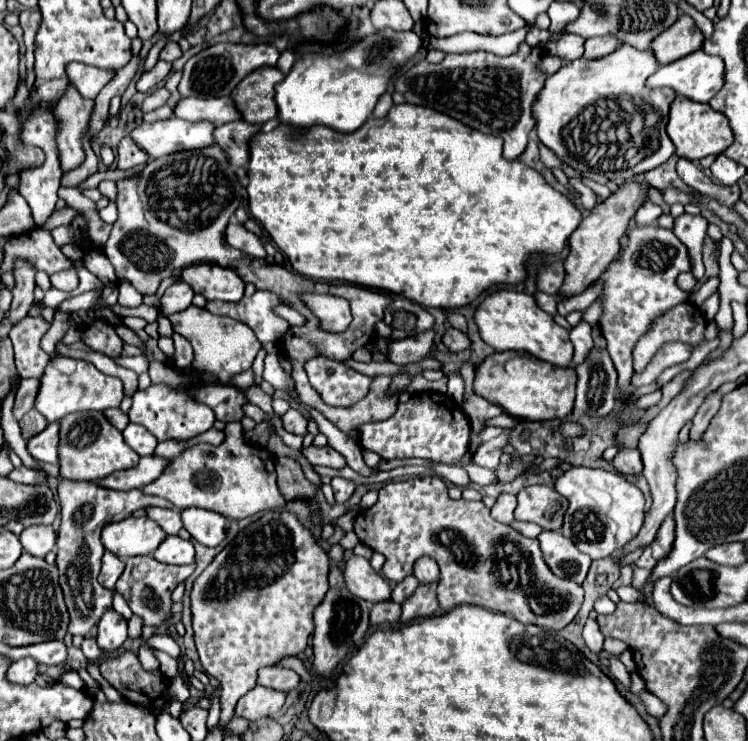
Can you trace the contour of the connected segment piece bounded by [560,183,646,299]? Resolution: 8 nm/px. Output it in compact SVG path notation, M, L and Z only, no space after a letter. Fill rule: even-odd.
M624 183L616 193L612 193L610 199L596 205L588 217L582 219L580 227L570 235L570 253L564 259L566 277L562 283L560 297L574 297L584 293L610 265L612 259L616 259L616 253L620 253L620 239L628 229L628 221L634 217L638 205L646 199L646 185L642 183Z

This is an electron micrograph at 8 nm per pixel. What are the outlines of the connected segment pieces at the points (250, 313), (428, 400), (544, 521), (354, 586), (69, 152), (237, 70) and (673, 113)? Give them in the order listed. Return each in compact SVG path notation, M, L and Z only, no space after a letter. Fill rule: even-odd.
M256 291L252 297L244 297L238 303L226 301L208 301L206 309L214 315L226 315L246 323L258 337L260 343L278 341L284 331L288 331L288 323L272 313L272 307L280 305L276 295L266 291Z
M420 393L412 395L406 403L398 405L398 411L382 423L368 423L358 429L360 445L378 453L382 459L430 459L444 465L456 465L468 451L470 421L448 395Z
M532 485L518 493L518 507L514 517L518 521L538 523L542 529L558 531L562 525L562 515L566 511L566 499L558 495L552 487Z
M356 555L350 557L344 569L344 579L348 591L368 603L390 601L390 583L380 573L376 573L366 559L360 559Z
M68 83L66 93L56 105L58 127L58 151L62 171L70 171L84 161L84 151L80 147L82 135L88 131L88 123L94 109L94 100L80 97L76 87Z
M224 41L224 43L210 45L186 61L178 91L182 97L192 97L192 95L196 95L196 97L210 97L210 95L222 97L222 95L230 95L232 89L240 83L240 79L244 79L248 73L252 73L258 67L276 65L278 57L280 57L278 49L274 45L268 45L268 43L244 45L244 43Z
M676 97L670 107L668 137L676 147L676 155L688 161L698 161L706 155L720 155L728 143L732 143L732 129L728 127L726 115L714 111L710 105L692 103L690 99Z

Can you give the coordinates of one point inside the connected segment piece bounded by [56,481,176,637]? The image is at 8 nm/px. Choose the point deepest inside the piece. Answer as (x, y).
(86, 508)

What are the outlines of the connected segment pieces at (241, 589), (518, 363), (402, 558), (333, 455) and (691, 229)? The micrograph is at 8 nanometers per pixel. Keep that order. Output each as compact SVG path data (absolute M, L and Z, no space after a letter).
M284 509L266 511L260 519L242 529L202 571L192 587L192 627L200 663L210 677L220 681L222 715L220 725L232 719L236 701L256 685L258 669L276 665L286 655L304 653L308 637L314 631L312 613L328 593L328 553L298 517Z
M496 351L476 367L472 387L476 395L502 407L512 417L524 421L562 419L574 407L576 373L572 369L560 371L550 363L540 363L540 359L532 359L532 355L524 351Z
M428 475L428 477L412 477L408 481L396 481L396 483L386 483L380 491L378 491L378 503L374 507L370 507L368 511L362 511L358 513L356 521L354 521L354 533L358 535L358 539L368 545L372 551L378 551L386 557L386 563L382 567L382 575L394 583L400 583L404 581L406 577L412 575L414 571L414 563L420 559L420 557L432 557L438 567L440 567L440 583L438 583L438 589L436 589L436 595L438 595L438 603L440 603L440 609L442 611L450 611L458 605L478 605L478 607L484 607L484 609L490 609L490 611L496 611L496 613L504 613L504 615L510 615L514 617L516 621L520 623L532 623L532 625L538 625L538 627L544 627L544 629L564 629L578 613L582 601L584 601L584 591L580 585L572 583L570 579L560 579L556 575L552 575L546 567L546 563L542 561L542 555L540 555L540 547L538 547L538 539L528 539L528 537L522 537L520 533L516 533L514 529L510 529L508 525L504 523L498 523L492 515L490 515L490 509L482 503L482 501L466 501L466 499L450 499L448 497L448 491L444 487L444 481L436 475Z
M330 445L318 449L318 447L308 447L308 449L302 449L304 457L312 463L312 465L326 465L326 467L332 467L332 469L342 469L346 467L346 459L344 455L340 455L338 451L334 451Z
M680 215L674 221L674 235L688 247L692 255L692 273L700 281L704 277L704 263L702 263L702 241L706 237L708 221L702 215Z

